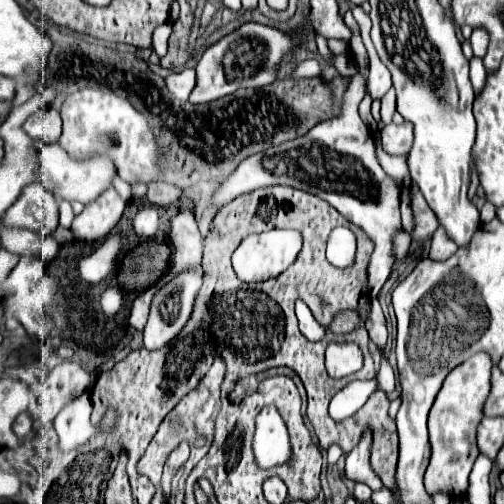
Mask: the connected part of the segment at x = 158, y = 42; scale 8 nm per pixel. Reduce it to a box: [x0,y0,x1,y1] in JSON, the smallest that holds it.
[152,21,172,59]

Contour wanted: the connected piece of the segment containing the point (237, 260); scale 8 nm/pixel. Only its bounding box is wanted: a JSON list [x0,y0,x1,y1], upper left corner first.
[232,229,302,283]

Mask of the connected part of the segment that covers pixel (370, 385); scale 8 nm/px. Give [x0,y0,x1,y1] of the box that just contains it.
[330,381,376,421]

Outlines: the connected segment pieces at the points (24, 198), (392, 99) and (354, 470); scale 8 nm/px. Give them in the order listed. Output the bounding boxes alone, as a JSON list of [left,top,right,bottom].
[[4,183,58,235],[382,89,396,125],[346,439,384,491]]

